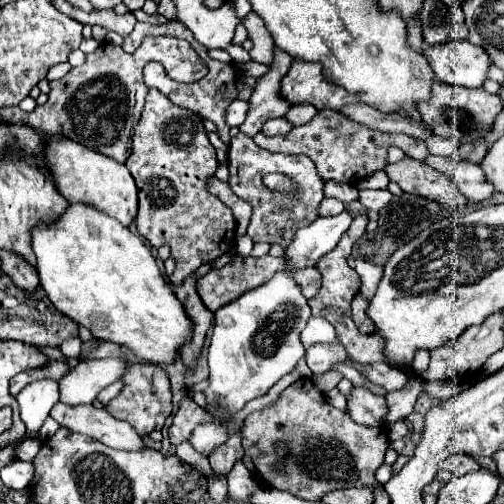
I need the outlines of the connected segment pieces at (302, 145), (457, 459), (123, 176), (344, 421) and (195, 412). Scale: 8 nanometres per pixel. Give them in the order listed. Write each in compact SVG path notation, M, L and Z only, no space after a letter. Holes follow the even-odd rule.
M336 110L318 112L308 124L296 126L286 136L268 138L262 132L258 132L254 136L254 142L268 152L306 154L316 162L318 176L322 178L322 182L336 180L336 182L344 182L344 184L356 184L358 180L370 176L372 172L382 170L386 166L386 152L390 146L404 150L406 156L420 160L420 162L428 156L428 148L426 148L424 140L414 140L412 136L406 136L406 134L380 132L380 130L366 128L366 126L352 122L350 118L338 114ZM344 158L346 158L346 164L344 164ZM334 162L342 162L342 164L334 164Z
M450 454L448 456L448 470L454 476L464 476L470 470L478 470L478 468L482 468L482 466L478 462L474 462L472 456L466 456L466 454Z
M62 136L46 138L46 158L48 170L54 178L54 186L70 204L92 204L94 208L116 218L124 226L130 226L134 222L138 214L138 192L134 178L124 164L114 162L114 158L92 152L86 146L80 146L78 142L72 142Z
M310 378L296 380L288 386L288 416L262 416L262 422L244 424L242 446L246 468L264 484L286 490L302 500L320 500L326 492L354 486L380 486L374 472L384 462L388 436L382 428L364 428L334 406L316 390ZM284 440L290 454L284 460L286 474L274 474L270 462L276 460L274 444Z
M192 396L182 400L180 402L180 410L176 412L174 422L170 426L170 440L172 440L172 444L178 446L180 442L184 442L192 434L192 430L198 426L198 422L202 424L202 422L206 422L206 418L208 416L206 416L204 408L200 408L192 400Z

